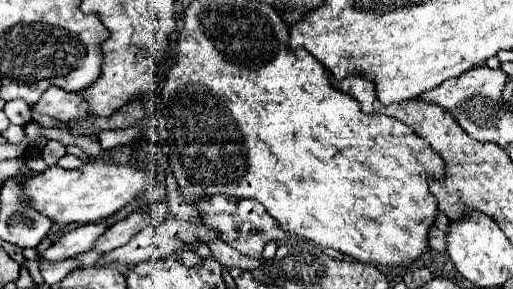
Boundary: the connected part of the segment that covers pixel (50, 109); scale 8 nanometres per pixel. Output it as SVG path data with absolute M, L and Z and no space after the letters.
M50 87L42 99L34 105L38 113L50 115L52 119L58 119L60 123L74 125L78 121L84 121L88 117L88 103L80 93L68 93L60 87Z

